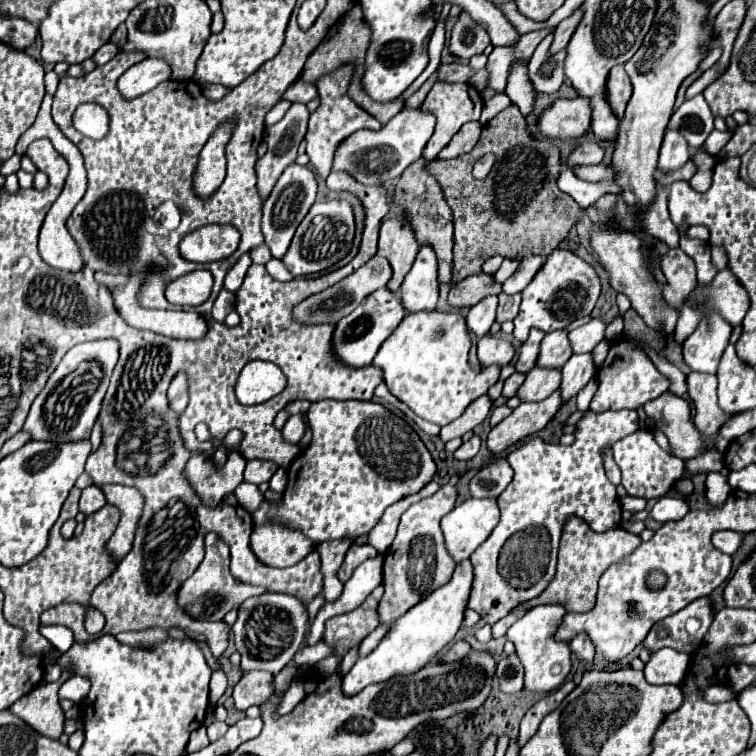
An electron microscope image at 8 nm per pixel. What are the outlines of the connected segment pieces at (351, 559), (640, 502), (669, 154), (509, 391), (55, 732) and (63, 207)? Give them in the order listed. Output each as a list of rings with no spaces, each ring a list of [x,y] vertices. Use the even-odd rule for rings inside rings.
[[[364,544],[364,546],[350,546],[350,550],[346,552],[346,558],[344,558],[344,562],[342,562],[340,570],[338,570],[340,582],[346,582],[352,576],[354,568],[358,564],[362,564],[364,560],[374,558],[374,556],[378,556],[378,552],[372,546],[368,546],[368,544]]]
[[[624,496],[624,498],[620,498],[620,504],[622,504],[622,510],[640,512],[640,510],[644,510],[646,500],[644,498],[634,498],[634,496]]]
[[[668,130],[660,148],[658,166],[663,172],[680,168],[688,162],[688,154],[690,154],[690,148],[686,138],[678,130]]]
[[[514,372],[506,382],[504,382],[504,392],[502,392],[502,396],[504,398],[512,398],[512,396],[516,396],[518,394],[518,388],[522,386],[522,382],[524,382],[524,374],[520,374],[520,372]]]
[[[70,669],[62,670],[58,682],[45,683],[34,688],[30,694],[22,696],[10,710],[28,726],[36,728],[36,732],[60,738],[60,734],[64,732],[64,712],[60,708],[58,688],[72,676]]]
[[[46,92],[36,122],[20,137],[15,152],[19,155],[25,155],[28,146],[30,146],[34,140],[38,140],[38,138],[48,138],[48,140],[54,144],[54,150],[58,150],[60,156],[66,158],[66,162],[68,162],[68,166],[70,166],[70,174],[68,174],[66,178],[61,194],[56,198],[56,201],[46,214],[44,226],[42,226],[42,230],[40,230],[40,254],[42,254],[44,262],[50,264],[52,268],[62,268],[62,270],[68,270],[68,272],[78,272],[78,270],[82,268],[82,256],[80,256],[80,250],[78,250],[74,238],[72,238],[70,232],[66,230],[66,220],[69,218],[76,204],[78,204],[84,196],[84,192],[86,192],[86,170],[84,170],[84,160],[80,158],[78,148],[56,128],[52,116],[50,116],[50,106],[52,106],[52,94]]]

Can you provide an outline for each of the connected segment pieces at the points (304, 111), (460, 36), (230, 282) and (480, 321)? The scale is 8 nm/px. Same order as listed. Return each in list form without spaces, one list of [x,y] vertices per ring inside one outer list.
[[[292,104],[278,124],[266,128],[268,152],[256,162],[258,192],[262,198],[274,188],[284,168],[296,160],[298,144],[306,134],[308,116],[310,112],[306,104]]]
[[[466,12],[458,16],[458,22],[452,28],[452,36],[448,42],[448,52],[456,58],[472,58],[482,54],[484,48],[490,44],[488,32],[480,24],[476,24]]]
[[[244,254],[244,256],[228,270],[226,280],[224,280],[224,288],[228,288],[230,292],[236,292],[236,290],[242,286],[242,280],[244,280],[246,270],[250,268],[250,264],[252,264],[250,254]]]
[[[486,296],[478,304],[474,304],[466,316],[468,328],[478,336],[486,336],[490,332],[490,326],[496,320],[496,306],[498,306],[498,296]]]

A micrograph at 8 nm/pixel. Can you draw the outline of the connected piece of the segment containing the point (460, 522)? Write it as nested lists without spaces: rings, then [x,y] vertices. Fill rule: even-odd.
[[[468,498],[442,518],[442,532],[450,556],[460,562],[490,536],[498,524],[496,498]]]

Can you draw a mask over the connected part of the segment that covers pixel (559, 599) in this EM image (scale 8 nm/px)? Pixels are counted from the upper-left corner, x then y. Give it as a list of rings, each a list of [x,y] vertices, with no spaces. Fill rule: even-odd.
[[[580,518],[568,520],[568,524],[564,524],[564,532],[562,532],[562,540],[560,540],[560,552],[558,552],[558,572],[556,572],[552,584],[548,584],[544,594],[540,594],[536,600],[530,600],[528,604],[520,604],[520,608],[512,610],[508,616],[498,620],[492,626],[492,638],[504,636],[508,632],[508,628],[518,618],[524,616],[526,610],[540,606],[540,604],[562,604],[568,612],[592,610],[592,604],[596,602],[596,584],[598,584],[598,578],[604,572],[604,568],[608,568],[608,564],[614,564],[616,560],[628,556],[628,552],[634,552],[636,546],[640,546],[640,542],[642,542],[640,536],[630,534],[622,528],[614,528],[614,530],[596,534],[588,526],[584,526]]]

